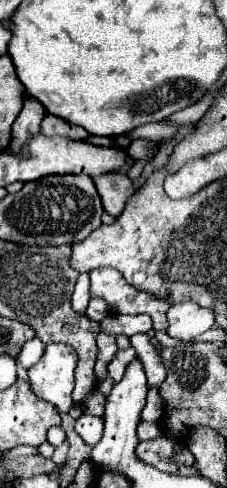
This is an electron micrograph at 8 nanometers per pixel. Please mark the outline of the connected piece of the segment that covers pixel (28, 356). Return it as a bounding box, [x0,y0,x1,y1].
[17,337,45,369]

